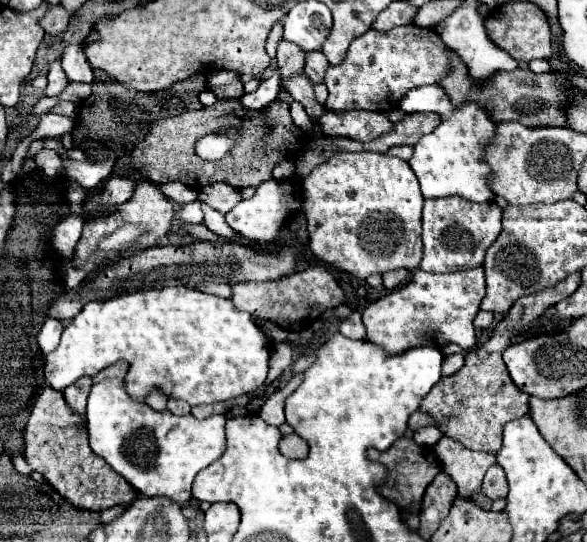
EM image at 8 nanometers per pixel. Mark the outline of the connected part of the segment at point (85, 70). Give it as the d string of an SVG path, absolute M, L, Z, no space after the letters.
M68 45L62 53L62 67L68 75L70 81L84 81L84 83L94 83L96 75L84 55L82 45Z

